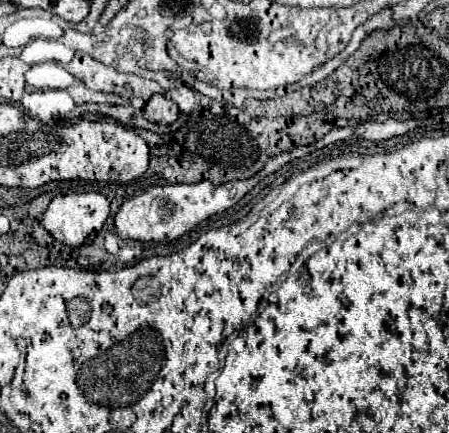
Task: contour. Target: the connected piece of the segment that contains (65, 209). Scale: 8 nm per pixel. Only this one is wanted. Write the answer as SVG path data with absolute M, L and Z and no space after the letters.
M69 193L69 195L57 195L49 203L43 215L43 225L57 241L67 243L71 247L81 247L83 243L95 239L107 217L109 217L109 201L103 193Z

